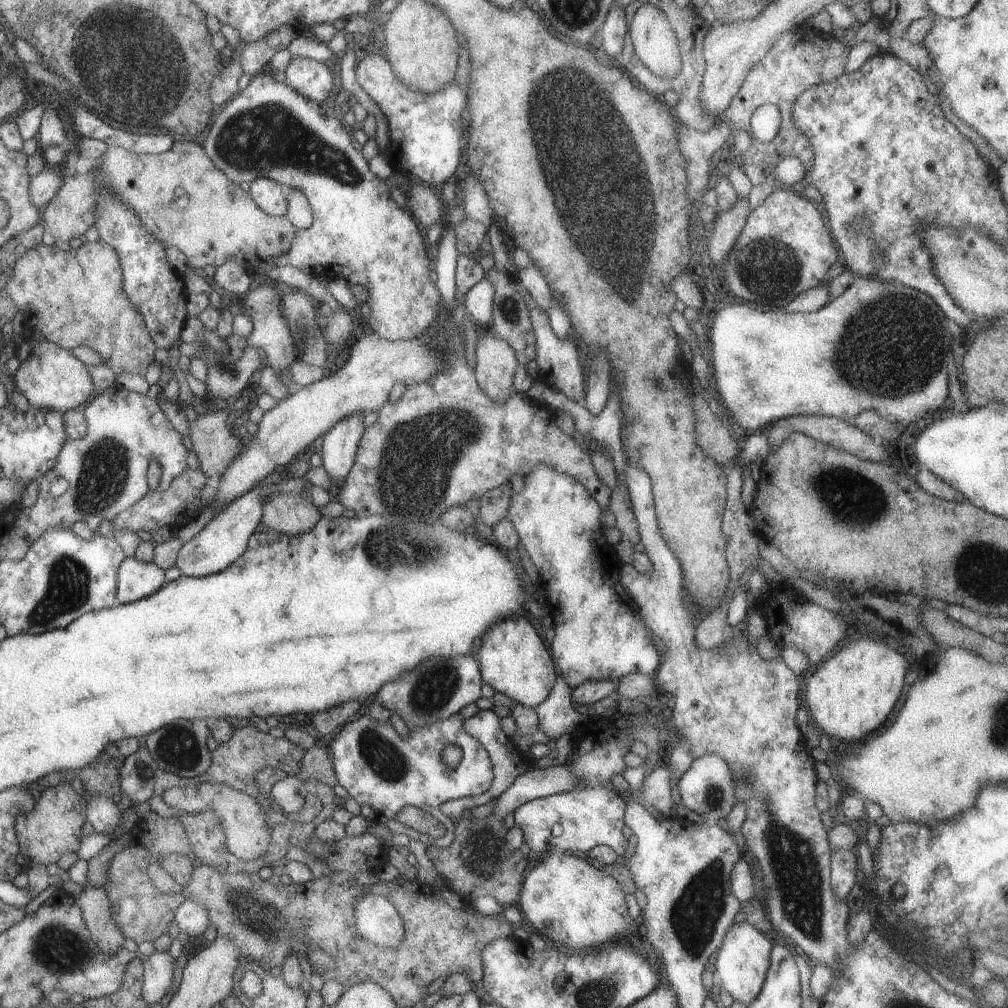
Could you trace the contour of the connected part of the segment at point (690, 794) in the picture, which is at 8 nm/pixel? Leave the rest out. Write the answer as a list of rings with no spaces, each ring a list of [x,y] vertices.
[[[703,754],[703,756],[695,758],[689,769],[679,778],[677,792],[679,792],[679,798],[684,807],[701,815],[705,822],[710,824],[716,820],[725,819],[736,804],[729,766],[725,764],[725,760],[721,760],[715,754]]]

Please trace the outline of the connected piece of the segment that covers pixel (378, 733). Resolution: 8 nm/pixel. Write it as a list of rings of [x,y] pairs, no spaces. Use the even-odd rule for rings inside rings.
[[[456,713],[452,716],[449,716],[448,718],[445,718],[444,720],[433,720],[429,723],[423,724],[422,726],[413,726],[412,730],[410,730],[409,736],[407,738],[400,738],[399,735],[395,732],[393,727],[391,726],[390,722],[377,722],[377,720],[373,720],[373,718],[370,715],[361,716],[358,720],[350,720],[346,724],[343,724],[334,734],[333,740],[329,742],[329,750],[331,750],[331,758],[332,759],[332,768],[335,772],[335,777],[337,778],[337,783],[339,786],[343,787],[345,789],[345,792],[347,792],[348,796],[352,798],[357,805],[367,805],[373,813],[375,814],[373,821],[381,824],[384,824],[389,831],[391,831],[392,835],[397,834],[404,834],[407,837],[410,838],[410,840],[421,842],[426,848],[429,846],[435,846],[435,847],[442,847],[446,848],[451,846],[453,840],[454,840],[454,827],[453,827],[453,819],[449,818],[449,816],[444,816],[441,813],[441,810],[439,810],[439,806],[443,802],[447,802],[447,800],[455,800],[463,797],[469,797],[474,795],[483,794],[490,786],[491,782],[493,780],[493,772],[492,772],[492,765],[489,759],[489,756],[487,755],[487,752],[485,751],[485,748],[479,744],[479,742],[473,738],[473,736],[469,736],[465,730],[463,730],[463,722],[464,718]],[[446,743],[455,743],[459,744],[461,751],[464,753],[463,756],[461,756],[461,764],[457,764],[455,768],[449,768],[443,760],[441,760],[441,750],[443,750],[443,746],[445,746]],[[403,806],[415,806],[416,808],[419,808],[422,812],[425,812],[426,814],[429,814],[430,816],[433,816],[437,822],[439,822],[444,828],[445,828],[445,835],[441,838],[430,838],[427,835],[419,834],[415,831],[413,831],[411,828],[407,828],[403,826],[402,824],[399,824],[397,820],[395,820],[395,814],[403,808]]]

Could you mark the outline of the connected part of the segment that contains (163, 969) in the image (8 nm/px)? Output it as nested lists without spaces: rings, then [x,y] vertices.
[[[138,952],[130,954],[143,964],[143,984],[141,994],[147,1005],[159,1003],[172,985],[171,958],[163,958],[159,952],[144,956]]]

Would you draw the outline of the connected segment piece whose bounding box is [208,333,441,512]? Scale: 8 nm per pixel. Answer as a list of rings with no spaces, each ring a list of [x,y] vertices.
[[[373,333],[365,334],[351,346],[347,362],[337,372],[325,373],[319,382],[293,390],[271,410],[263,412],[257,432],[243,442],[239,454],[223,470],[215,488],[217,492],[208,504],[210,508],[217,512],[227,508],[235,498],[273,473],[277,466],[286,466],[298,453],[309,452],[313,441],[323,437],[343,416],[350,416],[353,412],[377,413],[388,400],[394,384],[401,382],[407,387],[415,382],[425,382],[441,368],[439,356],[435,356],[435,352],[419,339],[389,341]]]

